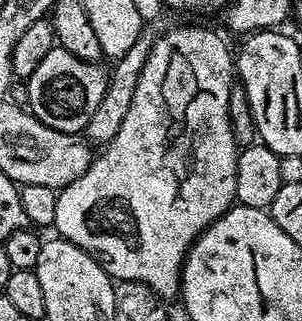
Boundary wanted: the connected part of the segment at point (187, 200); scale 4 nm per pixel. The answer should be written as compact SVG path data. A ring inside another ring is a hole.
M191 25L188 29L171 29L167 37L160 36L151 48L149 59L141 71L141 79L137 83L137 91L133 93L133 104L121 122L121 131L106 142L103 154L94 158L91 166L79 179L73 179L63 189L58 190L57 219L54 228L67 241L72 241L86 253L91 254L105 272L116 282L139 281L147 284L163 299L168 299L180 292L183 265L192 245L221 214L230 209L237 201L237 186L239 183L239 155L235 140L235 130L231 128L231 86L233 84L233 53L227 50L227 45L211 29L198 29Z

